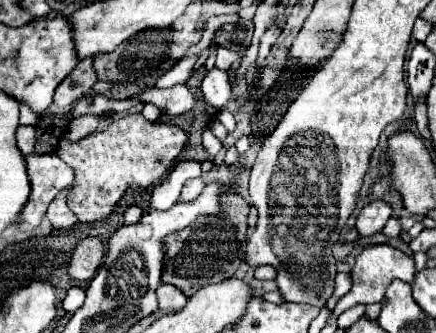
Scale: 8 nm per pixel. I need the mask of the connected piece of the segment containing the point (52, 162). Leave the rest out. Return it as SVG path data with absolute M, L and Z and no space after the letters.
M30 152L25 157L28 174L30 174L30 184L32 192L30 198L22 210L22 230L34 230L42 216L46 214L48 204L52 198L72 184L74 180L74 170L66 166L66 162L60 160L58 154L34 154Z

